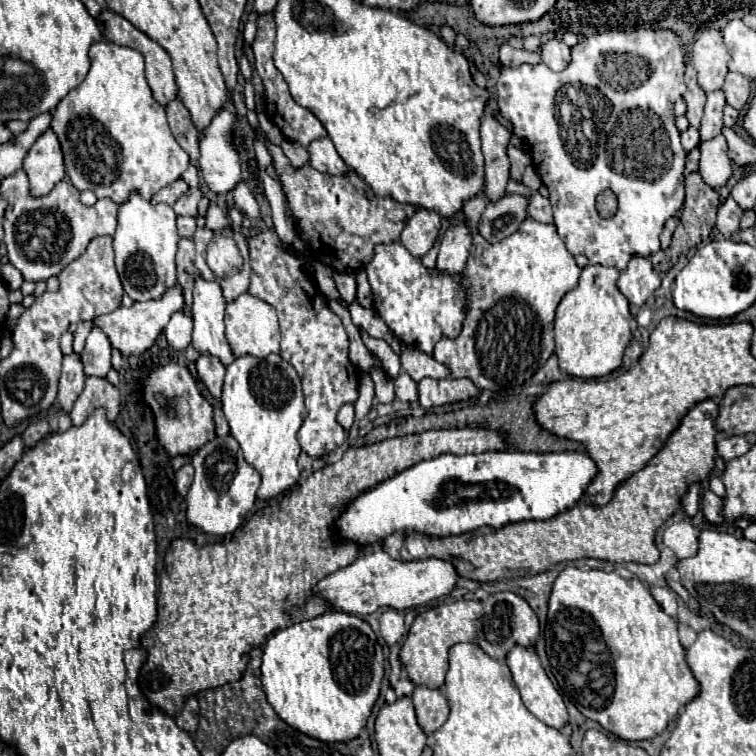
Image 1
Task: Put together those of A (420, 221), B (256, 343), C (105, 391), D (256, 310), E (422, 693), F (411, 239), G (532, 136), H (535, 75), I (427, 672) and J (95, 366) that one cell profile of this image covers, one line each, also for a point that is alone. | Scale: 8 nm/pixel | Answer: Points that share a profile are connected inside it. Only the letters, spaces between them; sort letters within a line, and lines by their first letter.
A F
B D
C
E
G H
I
J

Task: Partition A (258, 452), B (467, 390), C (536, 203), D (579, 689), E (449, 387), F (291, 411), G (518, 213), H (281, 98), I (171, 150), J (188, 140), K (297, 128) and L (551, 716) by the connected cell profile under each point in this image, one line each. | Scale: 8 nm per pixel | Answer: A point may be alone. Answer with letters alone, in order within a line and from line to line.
A F
B E
C
D
G
H K
I
J
L

